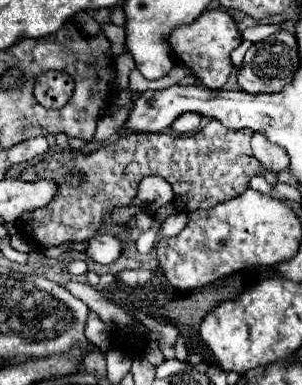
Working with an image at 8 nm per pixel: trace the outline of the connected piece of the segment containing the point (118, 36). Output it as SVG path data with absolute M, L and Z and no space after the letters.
M103 24L103 34L111 40L113 56L117 56L123 50L123 44L125 44L125 28L115 26L115 24Z

